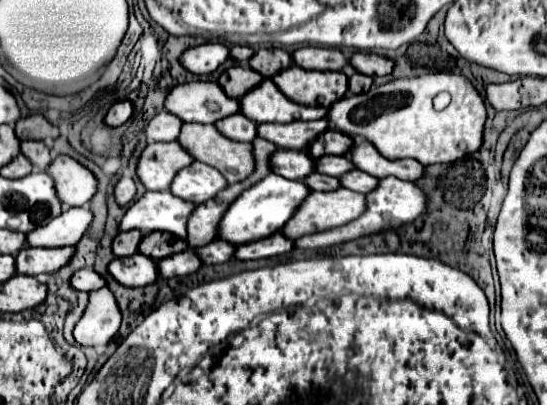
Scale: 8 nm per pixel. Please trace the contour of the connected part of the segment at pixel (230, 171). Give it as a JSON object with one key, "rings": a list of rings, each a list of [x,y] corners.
{"rings":[[[185,123],[179,135],[179,143],[193,153],[193,157],[197,161],[203,161],[215,169],[221,171],[221,175],[229,181],[229,183],[239,183],[243,179],[247,179],[253,169],[255,169],[255,157],[253,157],[253,145],[251,143],[239,143],[239,141],[231,141],[225,135],[219,133],[219,129],[215,125],[201,125],[201,123]]]}

